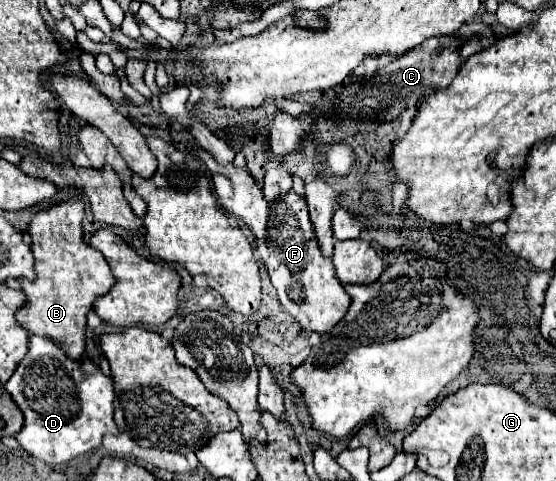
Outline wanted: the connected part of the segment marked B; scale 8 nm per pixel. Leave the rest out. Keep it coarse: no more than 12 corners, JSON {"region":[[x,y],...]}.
{"region":[[83,201],[39,211],[35,281],[17,321],[85,355],[87,313],[113,287],[83,239]]}

